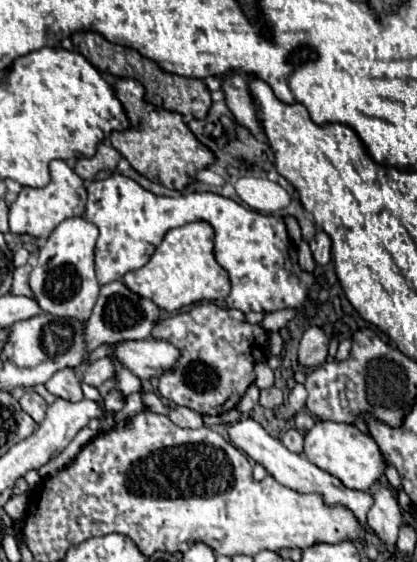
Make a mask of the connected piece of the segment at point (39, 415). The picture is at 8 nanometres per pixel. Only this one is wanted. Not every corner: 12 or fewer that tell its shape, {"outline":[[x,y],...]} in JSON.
{"outline":[[34,390],[18,402],[22,410],[42,422],[48,404]]}

